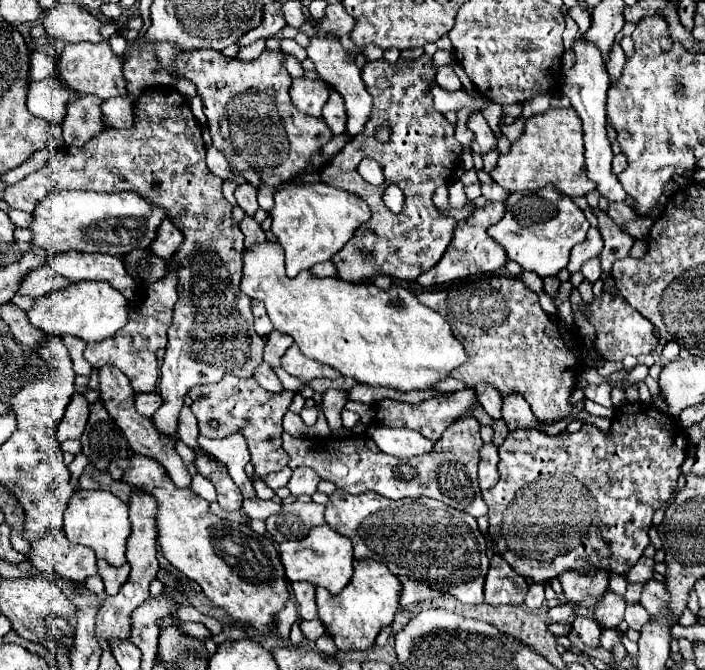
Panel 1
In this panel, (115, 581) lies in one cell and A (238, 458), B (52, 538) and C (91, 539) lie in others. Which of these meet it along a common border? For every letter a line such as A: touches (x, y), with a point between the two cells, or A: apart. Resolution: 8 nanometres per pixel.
A: apart
B: touches (96, 566)
C: touches (111, 563)

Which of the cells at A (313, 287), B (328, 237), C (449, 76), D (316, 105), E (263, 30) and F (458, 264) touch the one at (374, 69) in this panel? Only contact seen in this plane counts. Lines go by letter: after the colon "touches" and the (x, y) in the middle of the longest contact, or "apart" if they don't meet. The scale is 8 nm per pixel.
A: touches (352, 281)
B: touches (362, 199)
C: touches (434, 73)
D: apart
E: apart
F: touches (442, 254)

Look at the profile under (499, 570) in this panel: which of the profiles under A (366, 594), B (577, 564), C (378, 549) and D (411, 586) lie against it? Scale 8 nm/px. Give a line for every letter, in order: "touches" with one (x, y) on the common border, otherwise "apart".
A: apart
B: touches (511, 567)
C: touches (484, 580)
D: apart

